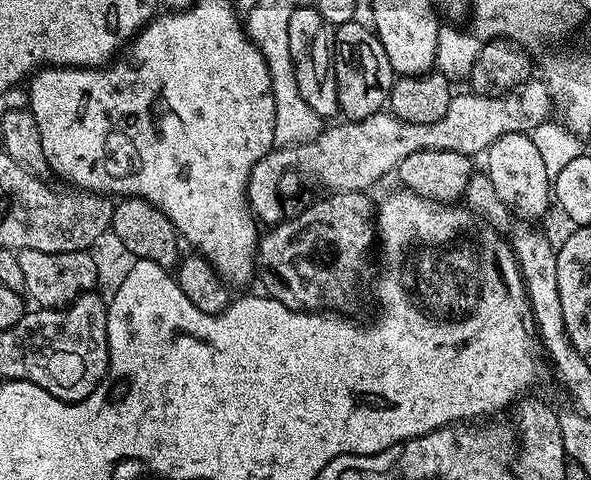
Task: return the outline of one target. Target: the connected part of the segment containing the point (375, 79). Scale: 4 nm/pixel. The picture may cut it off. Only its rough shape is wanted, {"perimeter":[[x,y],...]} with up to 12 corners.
{"perimeter":[[337,26],[341,116],[383,112],[396,74],[373,28]]}

